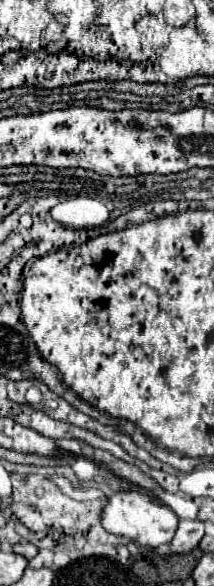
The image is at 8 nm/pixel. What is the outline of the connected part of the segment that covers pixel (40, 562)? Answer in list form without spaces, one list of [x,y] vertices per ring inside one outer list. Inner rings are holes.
[[[40,549],[38,551],[38,555],[30,561],[30,567],[50,567],[52,565],[52,557],[54,557],[54,553],[50,551],[50,549]]]

